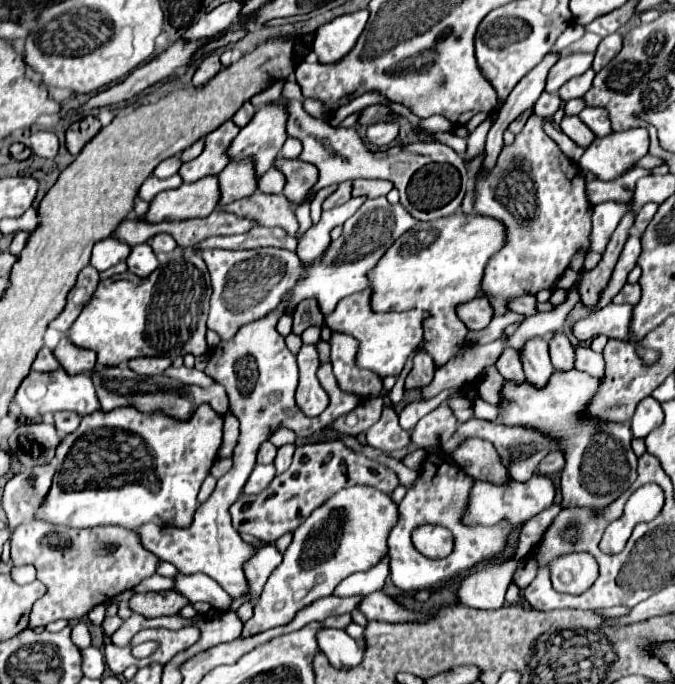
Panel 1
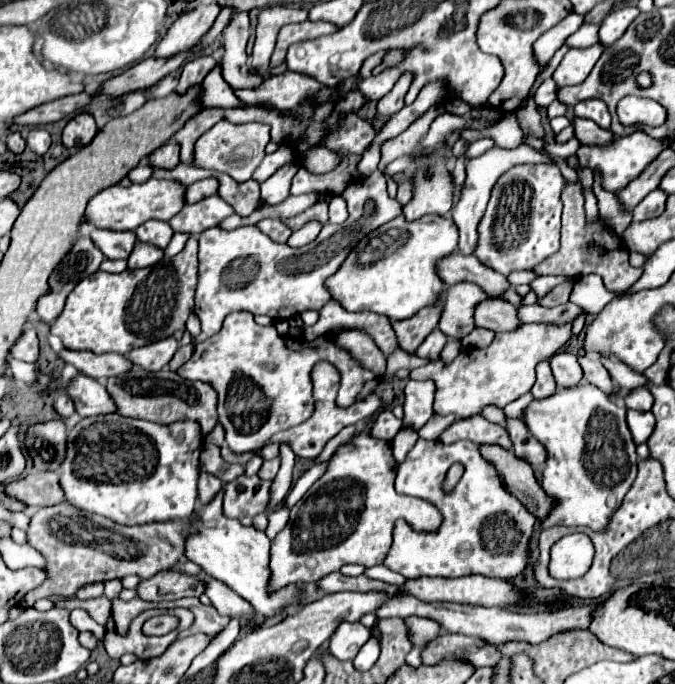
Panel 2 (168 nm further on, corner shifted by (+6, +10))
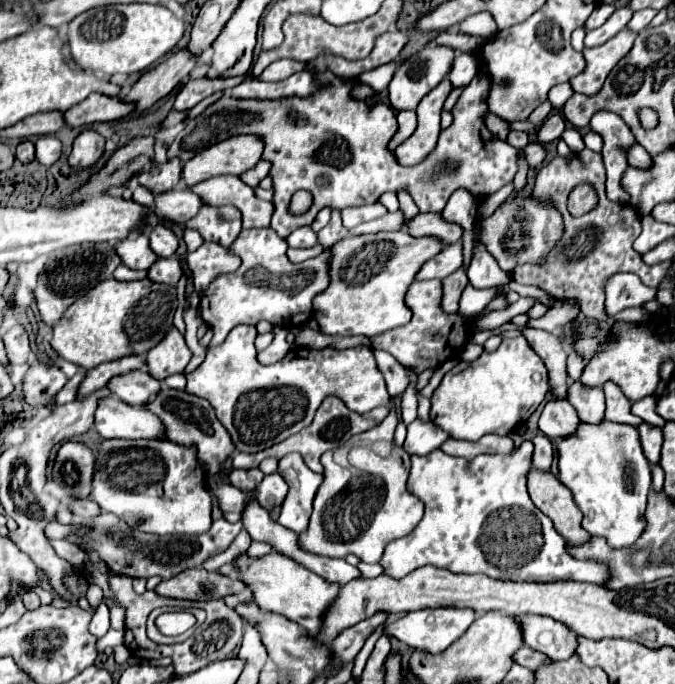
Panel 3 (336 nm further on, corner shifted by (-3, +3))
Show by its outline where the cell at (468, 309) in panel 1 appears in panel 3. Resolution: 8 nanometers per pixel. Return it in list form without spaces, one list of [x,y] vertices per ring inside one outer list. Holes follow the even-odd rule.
[[[523,327],[523,337],[527,343],[537,351],[537,355],[545,361],[549,379],[551,379],[551,391],[555,397],[567,397],[567,371],[565,371],[565,351],[561,347],[561,341],[557,335],[547,333],[543,329]]]

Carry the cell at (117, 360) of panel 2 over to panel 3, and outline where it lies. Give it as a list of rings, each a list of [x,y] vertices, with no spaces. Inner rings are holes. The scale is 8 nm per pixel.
[[[133,369],[129,373],[115,375],[113,379],[109,379],[107,389],[129,405],[143,405],[151,401],[151,395],[155,395],[155,391],[161,389],[161,383],[153,379],[147,371]]]

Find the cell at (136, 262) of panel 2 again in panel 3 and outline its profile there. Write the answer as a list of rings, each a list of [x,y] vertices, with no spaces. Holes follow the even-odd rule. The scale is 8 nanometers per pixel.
[[[167,257],[167,259],[157,259],[149,271],[147,277],[155,283],[167,283],[167,285],[177,285],[177,281],[181,279],[181,265],[177,265],[175,257]]]

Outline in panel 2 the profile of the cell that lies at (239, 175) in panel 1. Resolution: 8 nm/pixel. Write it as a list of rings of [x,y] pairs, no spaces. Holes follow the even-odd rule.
[[[206,178],[190,184],[186,188],[186,204],[194,204],[206,196],[212,196],[218,192],[218,180],[216,178]]]

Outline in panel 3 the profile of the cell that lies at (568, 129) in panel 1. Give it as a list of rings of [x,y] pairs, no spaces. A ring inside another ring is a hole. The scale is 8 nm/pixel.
[[[631,145],[627,149],[627,161],[631,167],[649,167],[651,163],[651,155],[647,151],[643,151],[643,147],[639,145]]]

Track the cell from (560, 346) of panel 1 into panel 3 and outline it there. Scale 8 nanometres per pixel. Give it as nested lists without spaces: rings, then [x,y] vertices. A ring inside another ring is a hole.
[[[575,381],[567,389],[567,399],[585,423],[599,423],[605,415],[605,397],[601,387],[587,387],[581,381]]]

